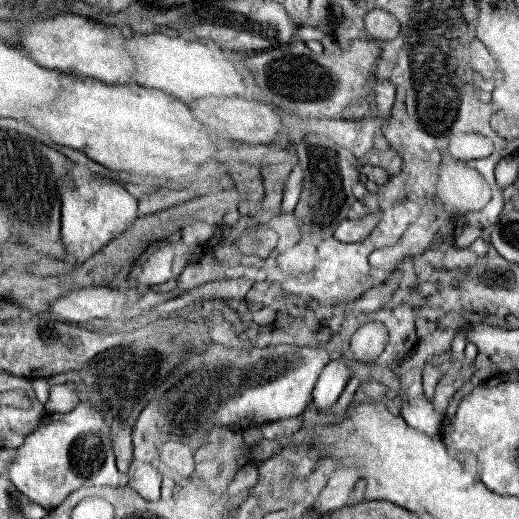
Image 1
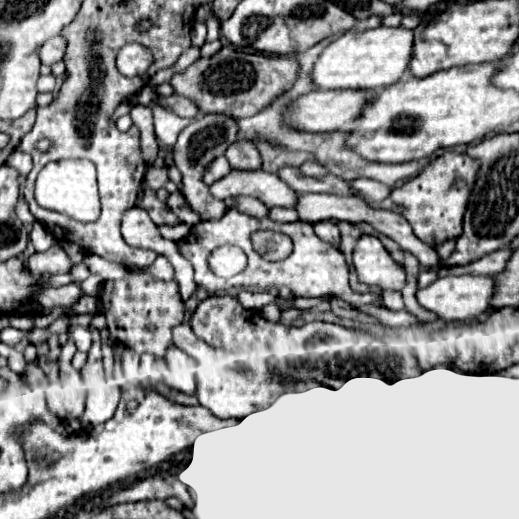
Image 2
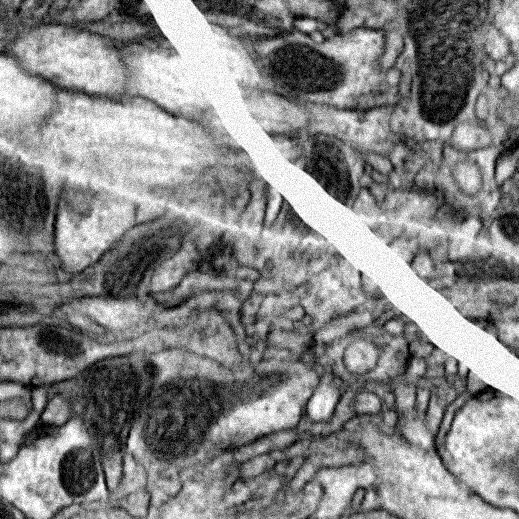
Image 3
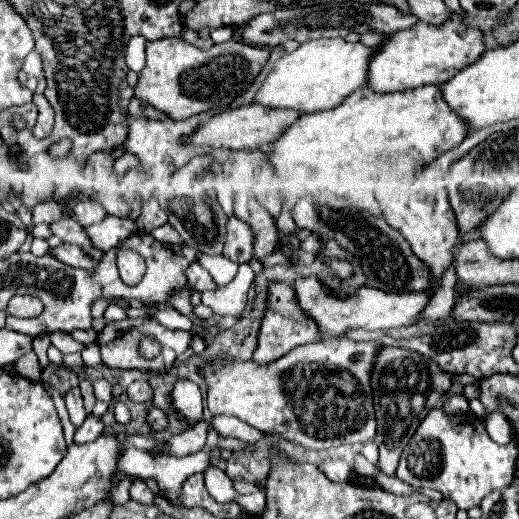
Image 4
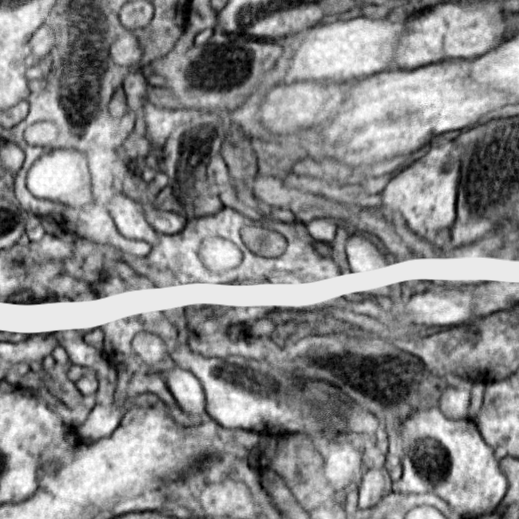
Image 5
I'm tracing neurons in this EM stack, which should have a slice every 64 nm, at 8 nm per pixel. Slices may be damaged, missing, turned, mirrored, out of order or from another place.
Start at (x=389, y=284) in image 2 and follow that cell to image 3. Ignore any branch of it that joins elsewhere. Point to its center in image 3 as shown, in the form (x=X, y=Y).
(x=187, y=261)

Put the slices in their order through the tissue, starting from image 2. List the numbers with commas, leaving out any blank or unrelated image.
2, 5, 1, 3, 4

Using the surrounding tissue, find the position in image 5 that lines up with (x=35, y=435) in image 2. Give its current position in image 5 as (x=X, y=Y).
(x=42, y=443)

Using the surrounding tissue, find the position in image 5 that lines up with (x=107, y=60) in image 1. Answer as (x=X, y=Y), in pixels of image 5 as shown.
(x=410, y=48)

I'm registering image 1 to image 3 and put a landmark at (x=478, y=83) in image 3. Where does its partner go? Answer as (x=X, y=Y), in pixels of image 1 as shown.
(x=470, y=98)

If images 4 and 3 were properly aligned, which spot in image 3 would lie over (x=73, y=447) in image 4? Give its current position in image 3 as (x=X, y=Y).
(x=436, y=458)

